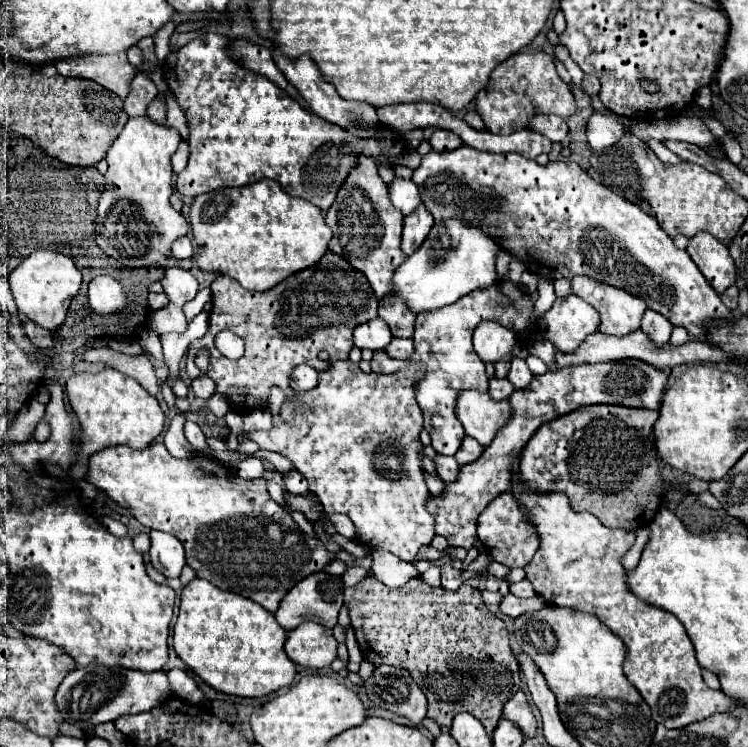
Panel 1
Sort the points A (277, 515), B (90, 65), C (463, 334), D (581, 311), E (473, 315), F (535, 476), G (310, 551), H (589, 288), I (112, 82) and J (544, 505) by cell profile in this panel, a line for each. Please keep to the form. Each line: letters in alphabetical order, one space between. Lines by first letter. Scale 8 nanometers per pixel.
A G
B I
C E
D
F
H
J

